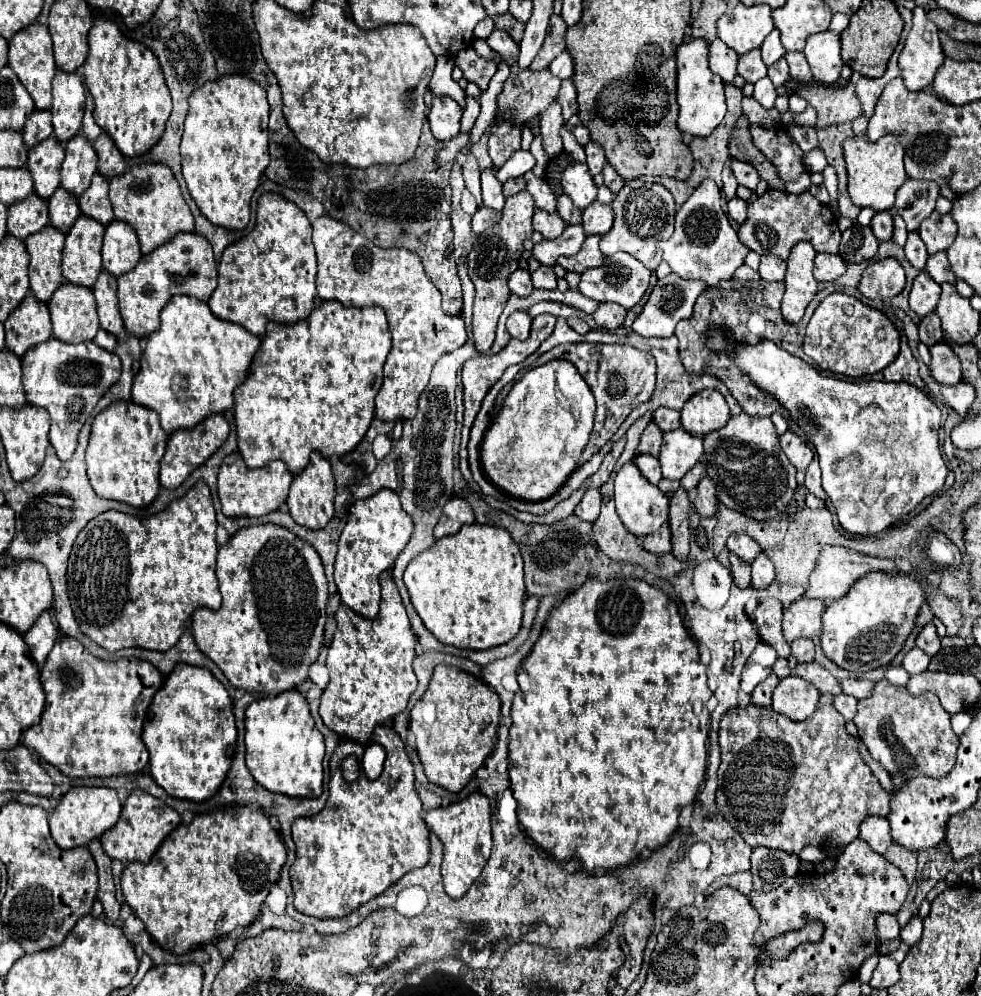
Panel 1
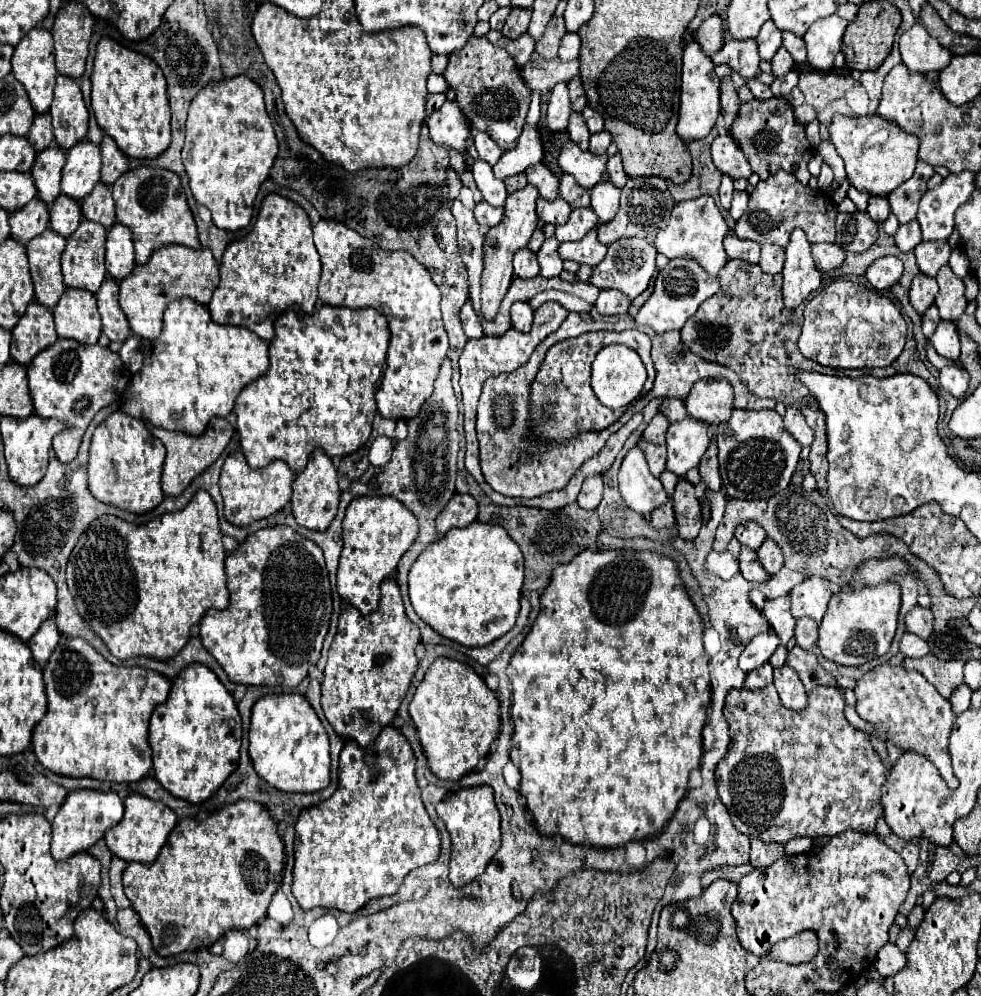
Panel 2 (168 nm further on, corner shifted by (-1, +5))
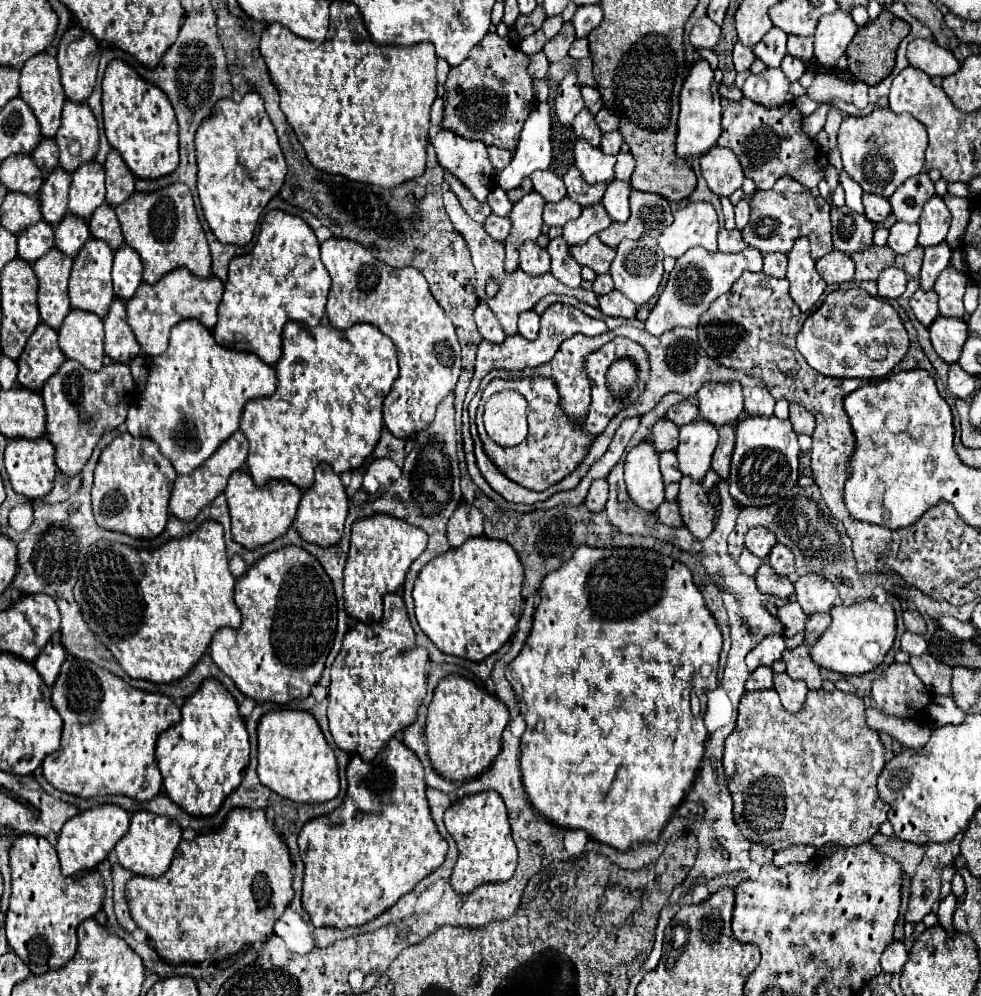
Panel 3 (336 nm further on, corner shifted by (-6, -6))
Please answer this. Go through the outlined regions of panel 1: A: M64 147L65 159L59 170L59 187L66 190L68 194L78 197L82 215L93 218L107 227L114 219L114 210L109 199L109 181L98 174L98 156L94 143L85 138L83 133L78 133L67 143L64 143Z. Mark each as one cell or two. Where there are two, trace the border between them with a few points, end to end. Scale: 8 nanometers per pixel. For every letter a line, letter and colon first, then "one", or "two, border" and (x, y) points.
A: two, border (97, 172), (92, 177), (90, 184), (77, 196)

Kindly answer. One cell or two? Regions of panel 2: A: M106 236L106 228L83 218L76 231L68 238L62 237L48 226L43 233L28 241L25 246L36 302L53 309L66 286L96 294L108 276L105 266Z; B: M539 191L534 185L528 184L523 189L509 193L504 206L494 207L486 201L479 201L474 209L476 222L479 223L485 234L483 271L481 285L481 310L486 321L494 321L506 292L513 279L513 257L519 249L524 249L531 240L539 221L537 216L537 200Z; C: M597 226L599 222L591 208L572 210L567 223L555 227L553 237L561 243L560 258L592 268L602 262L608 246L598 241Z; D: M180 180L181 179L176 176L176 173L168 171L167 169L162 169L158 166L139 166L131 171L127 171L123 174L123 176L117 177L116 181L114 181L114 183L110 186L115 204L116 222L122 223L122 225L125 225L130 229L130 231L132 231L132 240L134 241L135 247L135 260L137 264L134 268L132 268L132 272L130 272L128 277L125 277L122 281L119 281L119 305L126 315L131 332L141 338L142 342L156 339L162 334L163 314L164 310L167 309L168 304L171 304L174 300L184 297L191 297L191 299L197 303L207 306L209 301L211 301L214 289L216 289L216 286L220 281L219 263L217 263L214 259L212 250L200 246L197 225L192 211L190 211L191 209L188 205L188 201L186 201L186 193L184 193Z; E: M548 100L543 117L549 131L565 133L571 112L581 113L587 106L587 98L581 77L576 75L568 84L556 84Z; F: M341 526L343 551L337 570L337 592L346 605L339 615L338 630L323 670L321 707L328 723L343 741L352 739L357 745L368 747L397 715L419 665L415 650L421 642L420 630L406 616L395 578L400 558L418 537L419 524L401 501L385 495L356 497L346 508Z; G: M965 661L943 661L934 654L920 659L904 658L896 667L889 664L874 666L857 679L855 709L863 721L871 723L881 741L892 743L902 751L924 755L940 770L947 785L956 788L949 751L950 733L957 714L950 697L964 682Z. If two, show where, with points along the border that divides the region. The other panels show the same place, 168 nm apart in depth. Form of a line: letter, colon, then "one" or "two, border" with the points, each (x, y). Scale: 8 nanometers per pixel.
A: two, border (66, 238), (65, 247), (60, 255), (60, 270), (66, 285)
B: two, border (504, 206), (501, 219), (495, 225), (484, 229)
C: two, border (596, 228), (593, 227), (578, 240), (566, 241), (561, 244)
D: two, border (200, 247), (191, 247), (178, 243), (164, 244), (159, 246), (145, 262), (137, 264)
E: two, border (567, 84), (568, 98), (571, 111)
F: two, border (394, 576), (388, 576), (380, 584), (379, 603), (372, 612), (364, 614), (346, 604)
G: two, border (901, 666), (907, 670), (919, 672), (948, 700)

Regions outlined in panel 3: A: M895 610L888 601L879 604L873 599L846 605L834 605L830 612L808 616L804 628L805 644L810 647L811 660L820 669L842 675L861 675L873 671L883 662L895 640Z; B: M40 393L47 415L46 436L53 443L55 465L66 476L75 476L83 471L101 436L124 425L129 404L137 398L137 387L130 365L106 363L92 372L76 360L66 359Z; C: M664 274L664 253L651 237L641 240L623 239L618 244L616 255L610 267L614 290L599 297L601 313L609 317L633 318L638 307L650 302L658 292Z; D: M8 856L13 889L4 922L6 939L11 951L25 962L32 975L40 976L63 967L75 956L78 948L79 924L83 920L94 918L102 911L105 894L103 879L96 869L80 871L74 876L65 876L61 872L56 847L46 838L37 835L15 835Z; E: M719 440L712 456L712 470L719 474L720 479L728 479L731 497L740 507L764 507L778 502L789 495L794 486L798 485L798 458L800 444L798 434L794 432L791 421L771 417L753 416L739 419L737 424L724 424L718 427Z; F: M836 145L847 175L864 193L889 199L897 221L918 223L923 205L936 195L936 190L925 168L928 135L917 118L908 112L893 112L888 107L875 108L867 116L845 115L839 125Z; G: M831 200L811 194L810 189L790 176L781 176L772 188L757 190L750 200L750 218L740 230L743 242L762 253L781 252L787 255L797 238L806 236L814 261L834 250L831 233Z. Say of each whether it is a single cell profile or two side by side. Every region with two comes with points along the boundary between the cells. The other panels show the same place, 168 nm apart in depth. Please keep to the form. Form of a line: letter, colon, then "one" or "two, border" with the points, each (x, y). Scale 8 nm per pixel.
A: two, border (830, 612), (831, 620), (829, 625), (810, 647)
B: one
C: two, border (614, 289), (618, 289), (626, 295), (637, 307)
D: one
E: two, border (736, 424), (735, 445), (729, 464), (728, 478)
F: two, border (925, 168), (908, 178), (889, 198)
G: one

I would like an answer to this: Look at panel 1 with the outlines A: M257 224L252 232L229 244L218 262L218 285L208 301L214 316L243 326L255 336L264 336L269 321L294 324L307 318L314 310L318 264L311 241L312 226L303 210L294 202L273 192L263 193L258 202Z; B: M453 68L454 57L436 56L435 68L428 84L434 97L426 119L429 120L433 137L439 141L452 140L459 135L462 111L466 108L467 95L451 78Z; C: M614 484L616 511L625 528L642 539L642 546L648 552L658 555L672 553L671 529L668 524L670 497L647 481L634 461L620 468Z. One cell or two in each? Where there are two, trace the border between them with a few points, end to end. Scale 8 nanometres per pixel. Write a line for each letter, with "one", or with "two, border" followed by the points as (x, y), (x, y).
A: one
B: two, border (434, 97), (447, 95), (460, 107), (461, 111)
C: two, border (667, 522), (665, 521), (653, 533), (648, 533), (642, 539)

